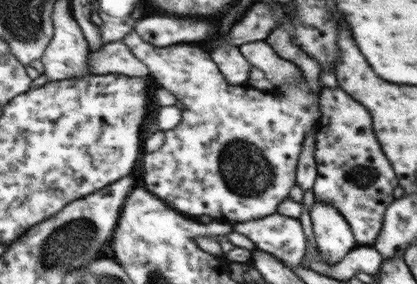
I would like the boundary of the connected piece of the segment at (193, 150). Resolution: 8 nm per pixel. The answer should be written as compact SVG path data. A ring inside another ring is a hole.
M135 30L129 32L129 34L125 34L121 41L129 46L131 53L133 53L137 59L147 65L149 75L157 79L159 87L171 91L171 94L176 96L178 105L182 109L183 119L181 119L181 122L179 122L175 128L164 131L165 138L161 148L158 151L144 153L143 155L143 182L147 185L146 189L149 189L155 197L165 201L171 208L178 209L183 215L195 215L198 217L202 214L208 214L214 220L231 225L237 222L243 223L262 219L263 217L277 213L281 202L289 198L291 186L295 184L295 168L297 168L297 160L299 160L301 150L303 150L305 136L311 134L311 132L316 132L320 125L320 118L322 117L322 112L320 111L320 97L317 97L317 94L313 92L311 86L307 83L307 79L301 74L301 77L299 77L297 81L293 81L293 83L287 85L281 85L281 87L275 86L275 89L272 91L262 91L248 84L237 86L229 85L227 79L223 77L223 73L221 73L219 67L215 64L215 61L210 57L210 53L197 44L180 43L163 48L156 47L143 41Z

